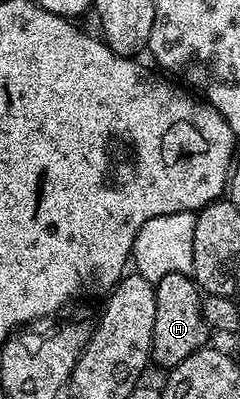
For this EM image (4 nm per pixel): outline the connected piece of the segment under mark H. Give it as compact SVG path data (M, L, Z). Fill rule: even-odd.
M184 274L165 275L164 278L154 282L154 294L156 295L156 324L152 326L152 345L150 347L150 359L162 371L169 371L179 365L188 355L192 355L197 349L207 348L206 341L212 336L212 330L206 324L202 314L202 298L193 276Z

